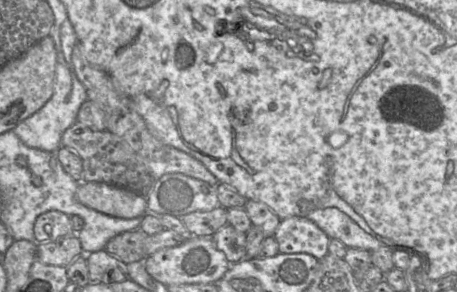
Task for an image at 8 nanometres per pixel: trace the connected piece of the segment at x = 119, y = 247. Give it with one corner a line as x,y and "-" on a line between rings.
141,229
123,232
112,238
105,250
125,264
141,261
147,257
144,240
147,234

